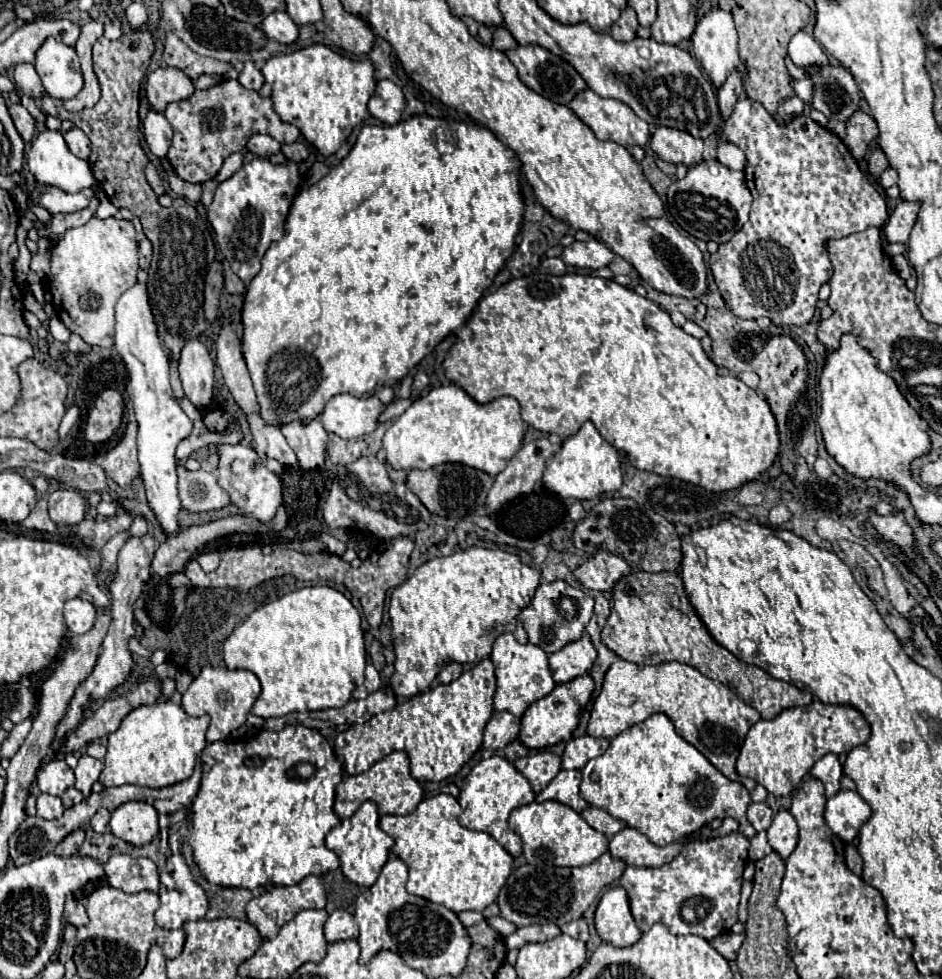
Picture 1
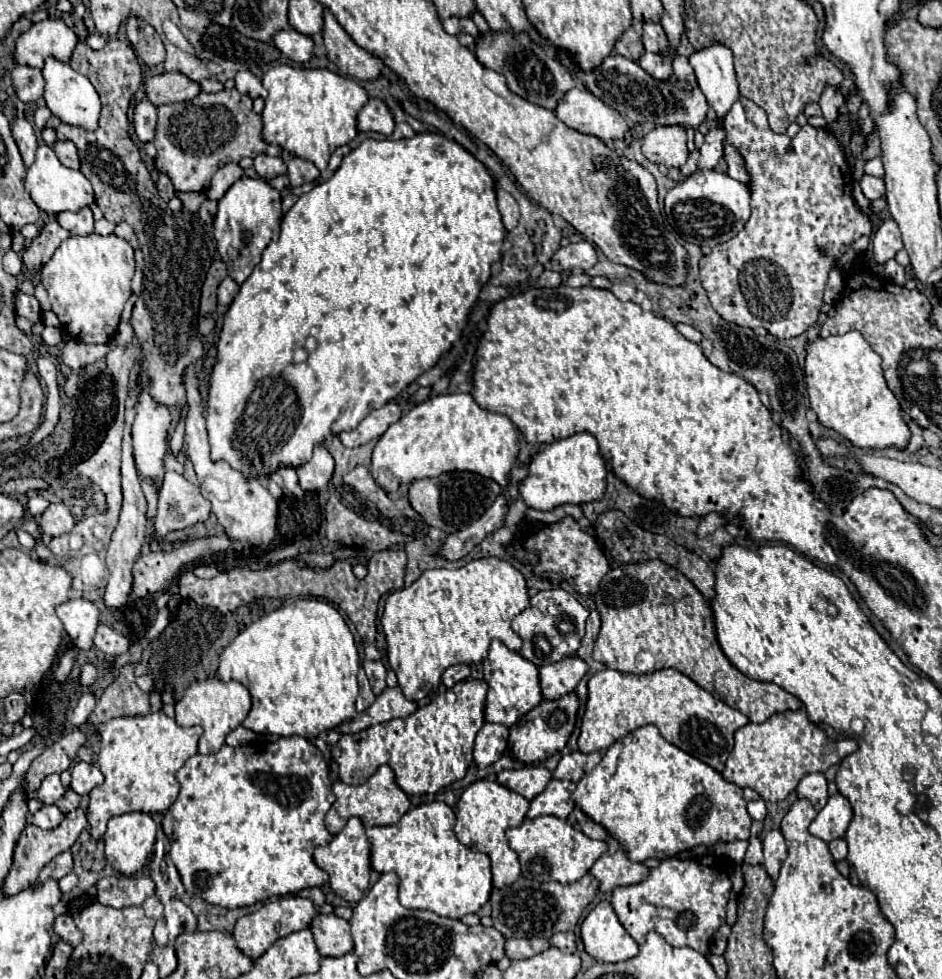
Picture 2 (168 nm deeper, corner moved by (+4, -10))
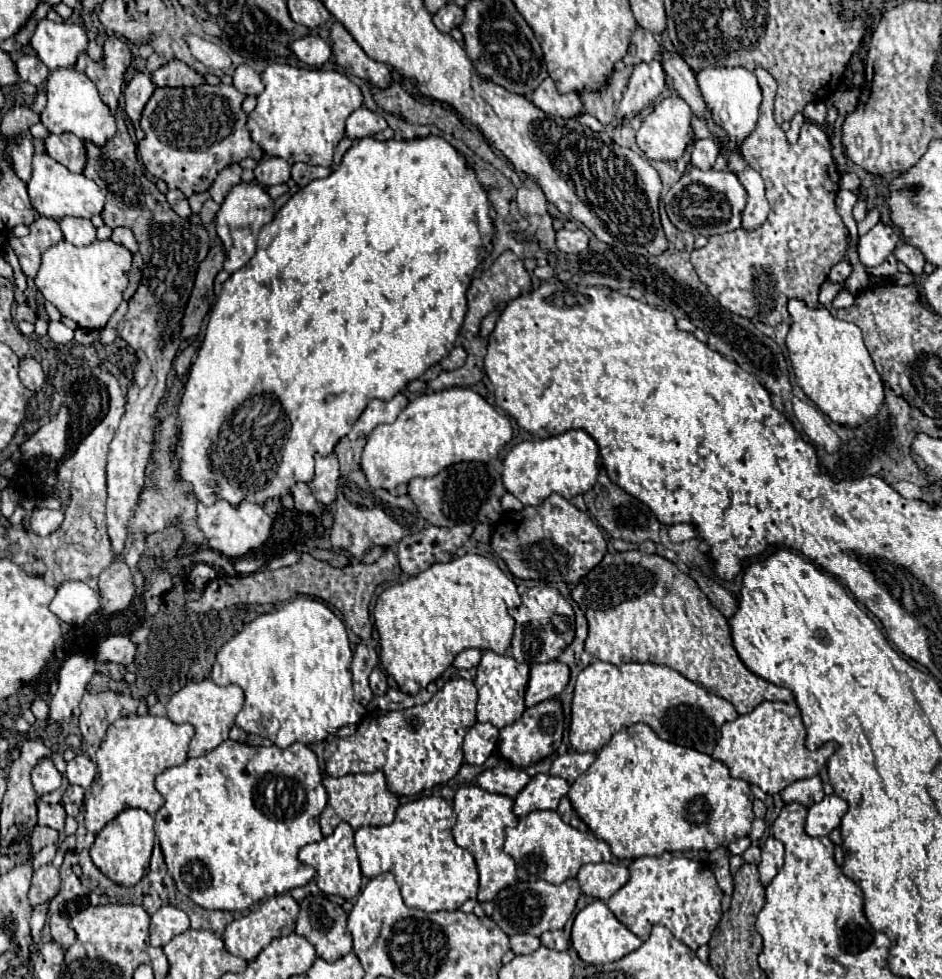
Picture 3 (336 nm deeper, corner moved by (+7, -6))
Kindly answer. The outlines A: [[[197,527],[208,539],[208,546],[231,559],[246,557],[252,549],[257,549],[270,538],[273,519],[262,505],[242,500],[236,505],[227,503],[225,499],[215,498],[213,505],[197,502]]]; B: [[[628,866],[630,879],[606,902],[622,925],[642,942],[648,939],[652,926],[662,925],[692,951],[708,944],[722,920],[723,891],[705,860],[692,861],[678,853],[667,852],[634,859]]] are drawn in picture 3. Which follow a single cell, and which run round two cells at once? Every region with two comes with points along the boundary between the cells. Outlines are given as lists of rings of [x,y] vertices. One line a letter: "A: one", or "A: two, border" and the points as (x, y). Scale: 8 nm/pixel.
A: one
B: one

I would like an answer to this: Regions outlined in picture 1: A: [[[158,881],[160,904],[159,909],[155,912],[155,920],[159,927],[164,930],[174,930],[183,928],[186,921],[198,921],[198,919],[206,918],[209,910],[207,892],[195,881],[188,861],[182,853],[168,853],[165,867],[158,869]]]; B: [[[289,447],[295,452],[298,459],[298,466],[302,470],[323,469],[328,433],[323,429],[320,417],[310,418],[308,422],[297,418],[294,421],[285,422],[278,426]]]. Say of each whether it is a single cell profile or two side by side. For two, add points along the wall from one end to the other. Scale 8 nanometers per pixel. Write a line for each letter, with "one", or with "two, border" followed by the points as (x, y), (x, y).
A: one
B: one

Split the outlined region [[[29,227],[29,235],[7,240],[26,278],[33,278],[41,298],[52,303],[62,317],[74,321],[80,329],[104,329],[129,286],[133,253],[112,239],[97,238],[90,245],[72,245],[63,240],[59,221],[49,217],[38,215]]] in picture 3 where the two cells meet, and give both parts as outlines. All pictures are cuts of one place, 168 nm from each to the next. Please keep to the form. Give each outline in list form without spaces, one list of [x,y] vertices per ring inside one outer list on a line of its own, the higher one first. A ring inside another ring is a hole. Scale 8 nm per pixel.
[[[37,216],[30,227],[30,234],[25,237],[10,237],[10,244],[24,275],[34,278],[40,270],[43,253],[63,240],[59,221],[49,217]]]
[[[97,238],[86,246],[61,240],[43,253],[40,270],[33,281],[41,298],[52,303],[62,317],[74,321],[80,329],[101,331],[123,300],[132,261],[133,253],[112,239]]]

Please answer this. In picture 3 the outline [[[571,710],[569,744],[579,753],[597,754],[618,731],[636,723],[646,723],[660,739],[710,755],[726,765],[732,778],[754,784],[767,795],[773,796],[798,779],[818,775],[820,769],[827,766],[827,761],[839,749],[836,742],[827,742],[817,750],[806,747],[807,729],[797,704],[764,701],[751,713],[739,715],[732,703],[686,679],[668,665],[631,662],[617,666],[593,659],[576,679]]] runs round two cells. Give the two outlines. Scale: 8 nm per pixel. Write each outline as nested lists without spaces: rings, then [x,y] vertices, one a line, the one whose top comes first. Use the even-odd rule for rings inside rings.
[[[593,659],[590,665],[578,675],[571,710],[572,720],[569,724],[571,748],[579,753],[591,752],[594,754],[597,754],[618,731],[636,723],[646,723],[652,727],[660,739],[676,743],[681,747],[696,749],[700,753],[711,756],[720,740],[724,723],[735,721],[739,716],[732,703],[686,679],[668,665],[631,662],[617,666],[597,659]]]
[[[764,701],[751,713],[724,723],[711,757],[724,763],[732,778],[754,784],[767,795],[774,796],[798,779],[818,775],[839,749],[838,743],[827,742],[822,748],[809,750],[805,744],[806,737],[807,729],[797,704]]]

